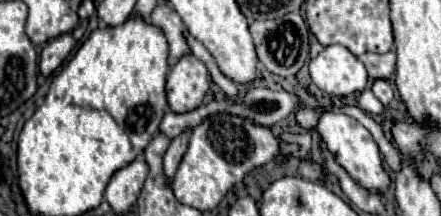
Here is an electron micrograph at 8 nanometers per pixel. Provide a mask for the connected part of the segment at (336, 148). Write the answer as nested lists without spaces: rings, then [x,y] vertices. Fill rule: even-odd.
[[[323,111],[319,115],[317,127],[315,127],[323,139],[323,143],[327,145],[327,149],[333,153],[335,161],[365,189],[373,191],[373,193],[383,193],[389,187],[389,177],[383,171],[383,159],[379,153],[377,143],[373,141],[371,133],[357,123],[353,117],[345,115],[345,113],[331,113],[331,111]]]

